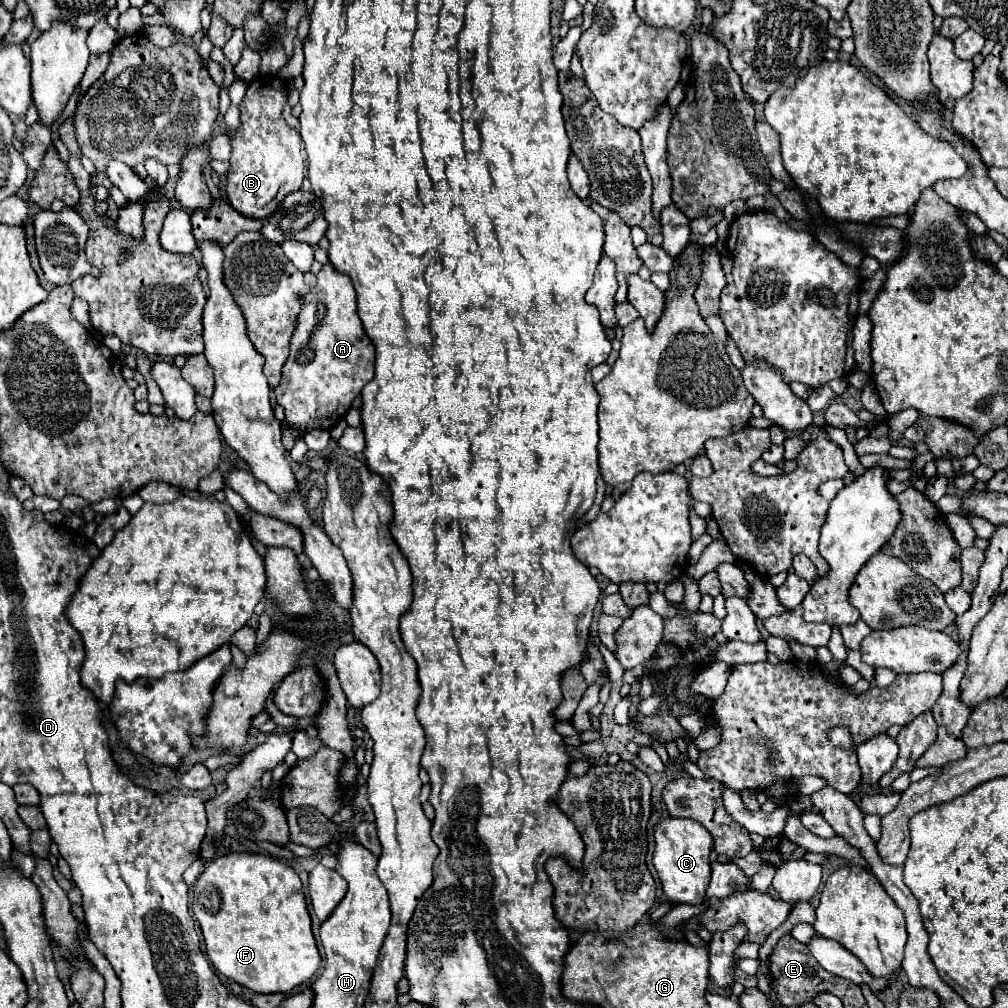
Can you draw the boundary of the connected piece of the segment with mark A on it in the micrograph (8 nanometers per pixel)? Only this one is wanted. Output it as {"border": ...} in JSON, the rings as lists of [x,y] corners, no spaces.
{"border":[[[331,263],[317,273],[317,285],[311,289],[297,315],[297,327],[291,337],[291,351],[281,371],[281,381],[273,389],[275,401],[285,409],[283,447],[293,449],[313,429],[331,429],[349,411],[353,399],[365,383],[373,379],[375,349],[363,331],[357,315],[357,297],[351,279],[339,275]]]}

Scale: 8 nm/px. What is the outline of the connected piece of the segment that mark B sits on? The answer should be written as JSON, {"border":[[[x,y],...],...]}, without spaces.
{"border":[[[247,91],[239,105],[241,125],[237,129],[227,129],[233,151],[225,191],[229,205],[249,219],[273,215],[289,193],[301,189],[305,179],[303,143],[299,131],[283,119],[285,103],[287,91]]]}

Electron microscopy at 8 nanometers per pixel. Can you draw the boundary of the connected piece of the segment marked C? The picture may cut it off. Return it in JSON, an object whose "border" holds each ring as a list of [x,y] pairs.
{"border":[[[669,817],[655,825],[653,867],[657,869],[663,893],[671,903],[697,905],[703,899],[705,887],[711,879],[711,867],[709,867],[711,849],[713,849],[713,839],[709,831],[701,823],[695,823],[693,819]]]}

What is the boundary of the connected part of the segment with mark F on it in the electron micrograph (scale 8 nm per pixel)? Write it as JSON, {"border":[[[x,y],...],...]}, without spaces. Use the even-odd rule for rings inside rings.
{"border":[[[229,853],[213,859],[195,881],[191,911],[201,925],[205,951],[213,967],[253,993],[289,993],[319,969],[321,957],[311,933],[301,879],[289,865],[269,855]]]}

